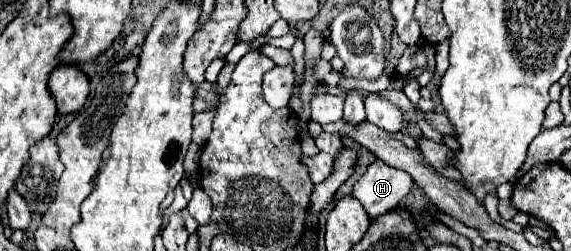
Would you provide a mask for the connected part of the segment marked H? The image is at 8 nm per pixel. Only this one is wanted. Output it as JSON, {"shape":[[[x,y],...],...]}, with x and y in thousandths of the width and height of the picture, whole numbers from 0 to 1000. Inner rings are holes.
{"shape":[[[655,641],[623,721],[616,785],[637,817],[648,873],[658,873],[687,841],[718,769],[722,737],[725,721],[711,681]]]}

